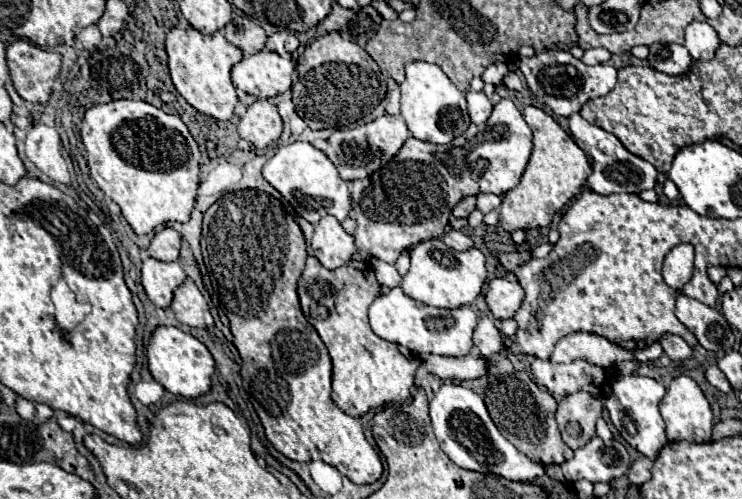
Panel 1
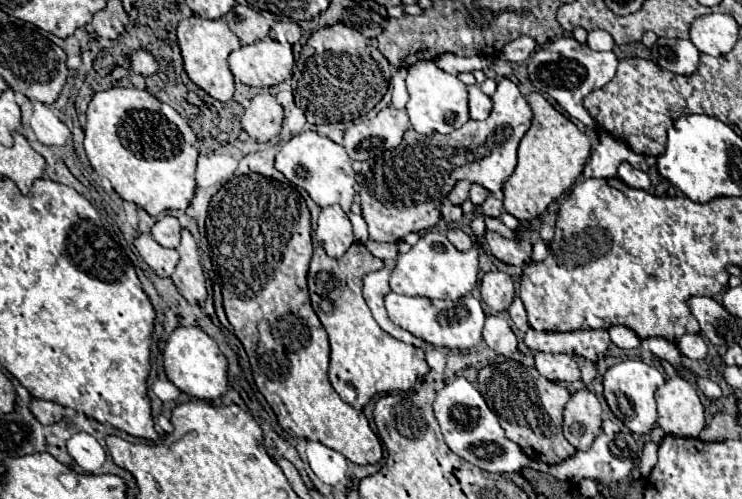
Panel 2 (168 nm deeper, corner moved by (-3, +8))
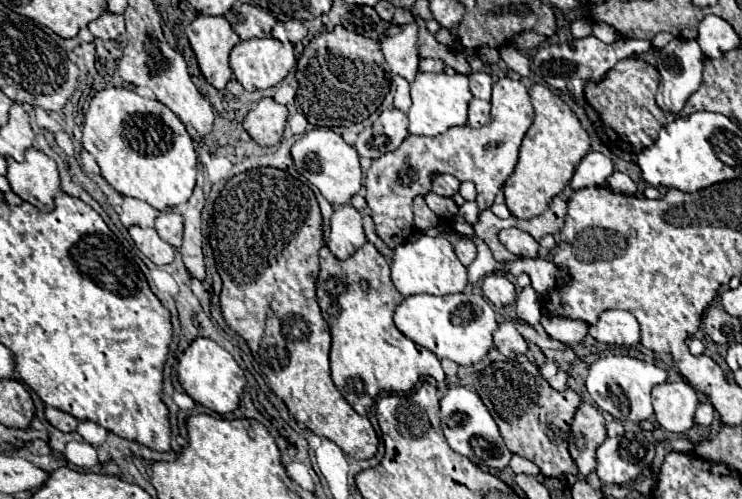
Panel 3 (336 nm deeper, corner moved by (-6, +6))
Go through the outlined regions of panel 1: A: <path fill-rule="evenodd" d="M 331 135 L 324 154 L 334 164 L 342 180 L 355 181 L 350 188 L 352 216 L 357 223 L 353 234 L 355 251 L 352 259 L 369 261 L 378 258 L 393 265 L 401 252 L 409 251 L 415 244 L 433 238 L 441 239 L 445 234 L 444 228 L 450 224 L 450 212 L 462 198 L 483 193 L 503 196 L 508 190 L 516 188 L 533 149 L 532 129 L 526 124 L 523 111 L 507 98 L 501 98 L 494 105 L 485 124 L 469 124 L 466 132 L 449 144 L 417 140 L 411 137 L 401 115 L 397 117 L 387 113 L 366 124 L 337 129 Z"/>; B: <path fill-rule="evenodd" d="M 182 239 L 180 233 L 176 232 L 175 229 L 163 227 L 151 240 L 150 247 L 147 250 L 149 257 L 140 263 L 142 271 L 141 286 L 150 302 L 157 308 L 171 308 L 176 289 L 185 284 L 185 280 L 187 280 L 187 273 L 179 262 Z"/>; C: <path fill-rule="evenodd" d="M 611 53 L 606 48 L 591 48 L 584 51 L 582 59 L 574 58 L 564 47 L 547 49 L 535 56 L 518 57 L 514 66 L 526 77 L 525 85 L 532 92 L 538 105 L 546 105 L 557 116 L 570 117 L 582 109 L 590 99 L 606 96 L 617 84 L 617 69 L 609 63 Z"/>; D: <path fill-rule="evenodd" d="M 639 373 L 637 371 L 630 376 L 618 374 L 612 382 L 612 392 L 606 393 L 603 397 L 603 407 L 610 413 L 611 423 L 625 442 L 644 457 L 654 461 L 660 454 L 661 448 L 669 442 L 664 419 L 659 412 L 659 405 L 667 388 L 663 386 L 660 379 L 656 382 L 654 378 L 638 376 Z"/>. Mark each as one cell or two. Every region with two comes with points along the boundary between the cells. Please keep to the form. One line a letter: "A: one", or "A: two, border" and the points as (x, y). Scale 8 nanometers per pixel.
A: two, border (410, 137), (377, 171), (355, 181)
B: two, border (149, 257), (164, 261), (178, 261)
C: two, border (580, 59), (593, 64), (598, 61), (607, 62)
D: one

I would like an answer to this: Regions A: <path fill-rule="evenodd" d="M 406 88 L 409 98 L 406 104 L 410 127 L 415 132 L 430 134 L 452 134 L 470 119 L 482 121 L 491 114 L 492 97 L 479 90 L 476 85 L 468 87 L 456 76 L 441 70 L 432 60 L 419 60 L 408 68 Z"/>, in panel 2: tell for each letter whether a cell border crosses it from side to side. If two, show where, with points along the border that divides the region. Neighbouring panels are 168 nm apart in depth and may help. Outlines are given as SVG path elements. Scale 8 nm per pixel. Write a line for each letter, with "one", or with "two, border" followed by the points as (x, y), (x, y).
A: two, border (468, 87), (467, 107), (470, 118)

